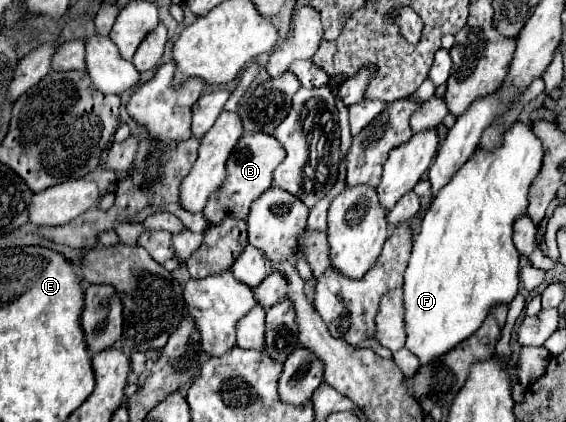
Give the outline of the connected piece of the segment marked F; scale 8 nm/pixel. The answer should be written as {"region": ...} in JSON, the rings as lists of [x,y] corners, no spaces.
{"region":[[[516,122],[504,134],[504,146],[494,152],[476,150],[474,156],[456,172],[456,176],[438,192],[414,238],[412,256],[404,272],[405,347],[418,356],[420,364],[430,364],[448,354],[456,344],[472,336],[492,308],[510,304],[520,288],[520,254],[512,242],[512,224],[526,210],[526,192],[542,166],[542,144],[532,128]]]}

